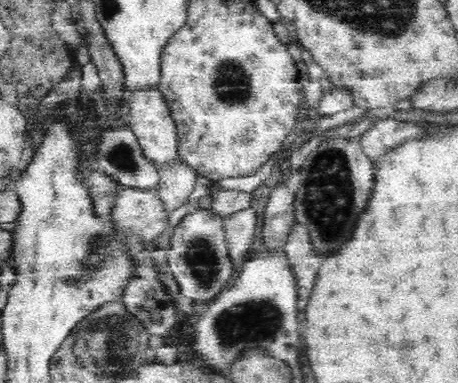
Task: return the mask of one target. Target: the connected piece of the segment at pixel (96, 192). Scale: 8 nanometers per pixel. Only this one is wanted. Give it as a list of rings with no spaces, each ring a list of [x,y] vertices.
[[[94,171],[84,180],[87,188],[90,188],[90,194],[96,204],[96,213],[101,216],[111,215],[112,210],[116,207],[120,192],[125,186],[113,180],[103,171]]]

